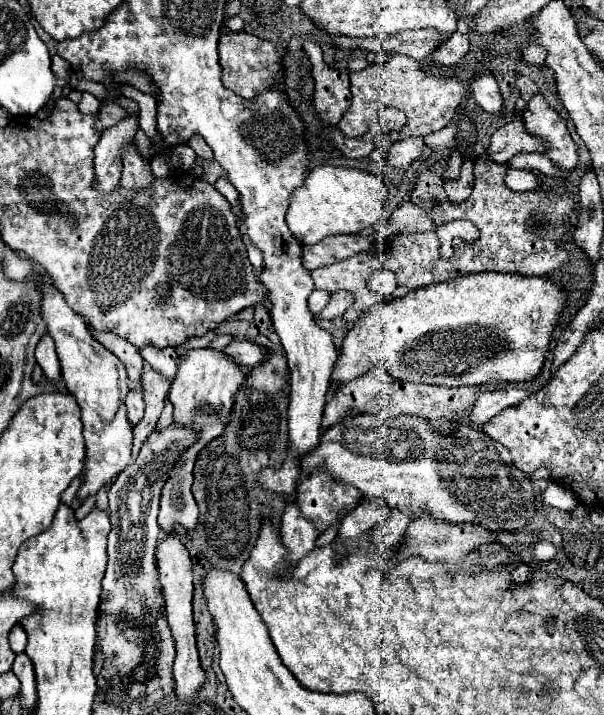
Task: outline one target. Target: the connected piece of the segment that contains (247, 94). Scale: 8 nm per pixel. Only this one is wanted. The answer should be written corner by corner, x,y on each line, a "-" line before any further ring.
224,32
218,42
218,56
222,66
222,84
230,88
234,94
244,100
254,100
266,88
282,88
284,90
284,66
282,58
268,40
260,40
248,32

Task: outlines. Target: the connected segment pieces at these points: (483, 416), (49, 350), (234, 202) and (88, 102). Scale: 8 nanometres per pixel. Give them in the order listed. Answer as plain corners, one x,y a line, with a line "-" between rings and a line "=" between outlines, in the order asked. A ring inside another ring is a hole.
504,388
504,390
494,390
494,392
482,392
482,396
478,396
474,408
470,410
470,422
474,426
482,426
482,422
490,420
504,408
520,404
530,394
532,392
526,388
=
50,334
42,336
42,340
36,348
36,362
42,368
46,380
50,380
50,382
60,380
62,370
60,370
60,362
58,362
58,356
56,356
56,346
54,346
54,340
52,340
=
220,178
216,184
216,190
230,202
230,206
232,206
232,212
238,216
238,220
240,222
244,222
244,214
242,214
242,210
240,210
240,198
238,198
238,192
236,192
236,188
226,180
226,178
=
86,92
86,94
82,96
82,100
80,100
78,108
80,108
80,112
82,112
82,114
96,114
96,112
98,112
98,108
100,108
100,100
98,100
98,98
94,98
90,92

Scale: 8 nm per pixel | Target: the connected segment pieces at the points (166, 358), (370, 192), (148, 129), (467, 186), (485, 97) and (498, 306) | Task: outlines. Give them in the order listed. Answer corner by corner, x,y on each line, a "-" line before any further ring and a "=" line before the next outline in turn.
140,348
142,358
156,370
162,372
164,376
170,376
170,380
176,374
176,364
178,364
178,354
174,352
174,348
=
316,166
306,176
304,184
294,190
286,212
286,224
300,244
312,246
326,236
358,234
360,230
374,226
382,218
386,200
388,186
376,174
342,166
=
124,86
124,96
138,102
138,106
140,106
140,128
146,132
148,138
156,140
162,146
158,130
156,130
156,98
146,98
146,94
142,94
140,90
130,88
130,86
=
464,154
464,164
460,168
460,178
454,180
454,182
446,182
444,184
444,190
446,190
446,196
452,204
458,204
458,202
464,202
470,192
472,192
472,180
474,180
474,156
472,154
=
394,54
380,64
368,64
360,72
350,72
350,92
352,92
352,102
346,114
342,116
342,120
338,122
340,132
348,138
358,138
358,136
364,136
366,132
371,132
374,137
379,132
380,134
396,132
396,134
386,134
386,148
394,140
410,138
410,136
428,136
436,130
446,128
458,116
464,96
470,96
470,94
474,96
476,104
482,110
492,114
498,114
502,110
502,96
492,74
482,74
472,82
462,82
460,78
432,76
432,74
426,74
420,62
400,54
=
500,272
468,274
412,290
402,298
378,302
360,314
358,322
342,342
340,356
332,370
332,384
342,386
364,376
374,366
384,368
388,376
402,382
422,382
448,388
494,382
530,382
544,366
550,334
564,306
566,294
552,280

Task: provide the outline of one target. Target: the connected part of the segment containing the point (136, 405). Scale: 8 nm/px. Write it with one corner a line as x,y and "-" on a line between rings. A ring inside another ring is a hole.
130,390
126,396
126,408
128,408
128,420
132,426
136,426
144,416
144,404
142,394
138,390

